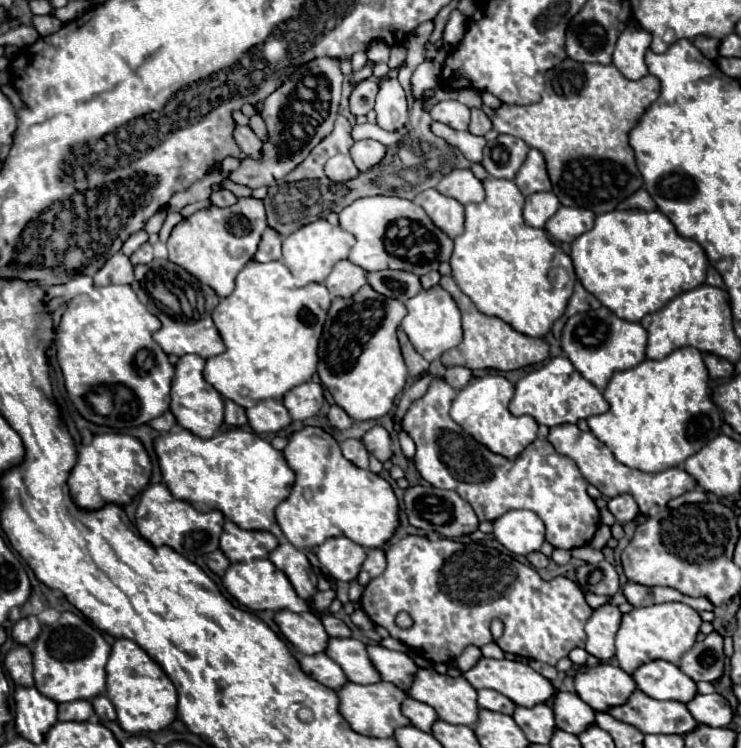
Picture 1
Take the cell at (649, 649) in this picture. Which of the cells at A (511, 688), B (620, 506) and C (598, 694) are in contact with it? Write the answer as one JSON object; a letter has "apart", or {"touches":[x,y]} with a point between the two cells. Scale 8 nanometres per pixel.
{"A":"apart","B":"apart","C":{"touches":[624,671]}}

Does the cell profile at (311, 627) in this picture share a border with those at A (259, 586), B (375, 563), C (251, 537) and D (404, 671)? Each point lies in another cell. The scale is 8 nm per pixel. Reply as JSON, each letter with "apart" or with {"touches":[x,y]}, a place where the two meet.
{"A":{"touches":[291,611]},"B":"apart","C":"apart","D":"apart"}

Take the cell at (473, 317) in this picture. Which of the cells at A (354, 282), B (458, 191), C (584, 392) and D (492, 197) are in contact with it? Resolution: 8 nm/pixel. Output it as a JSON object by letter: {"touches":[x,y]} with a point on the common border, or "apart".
{"A":"apart","B":"apart","C":{"touches":[543,362]},"D":{"touches":[489,314]}}

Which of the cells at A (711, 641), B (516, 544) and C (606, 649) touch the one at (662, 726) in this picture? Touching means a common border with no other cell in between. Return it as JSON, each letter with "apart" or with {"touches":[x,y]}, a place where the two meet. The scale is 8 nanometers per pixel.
{"A":"apart","B":"apart","C":"apart"}

